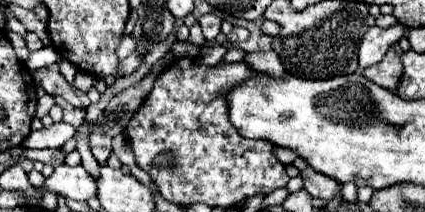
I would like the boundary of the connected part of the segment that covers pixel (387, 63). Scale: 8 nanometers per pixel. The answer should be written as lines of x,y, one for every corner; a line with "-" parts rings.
399,45
391,47
391,51
387,51
387,55
383,57
381,63
377,65
371,65
367,67
367,71
363,71
363,75
377,83
377,85
383,85
385,89
389,91
395,91
397,85
399,85
399,79
403,75
403,65
401,65
401,49

